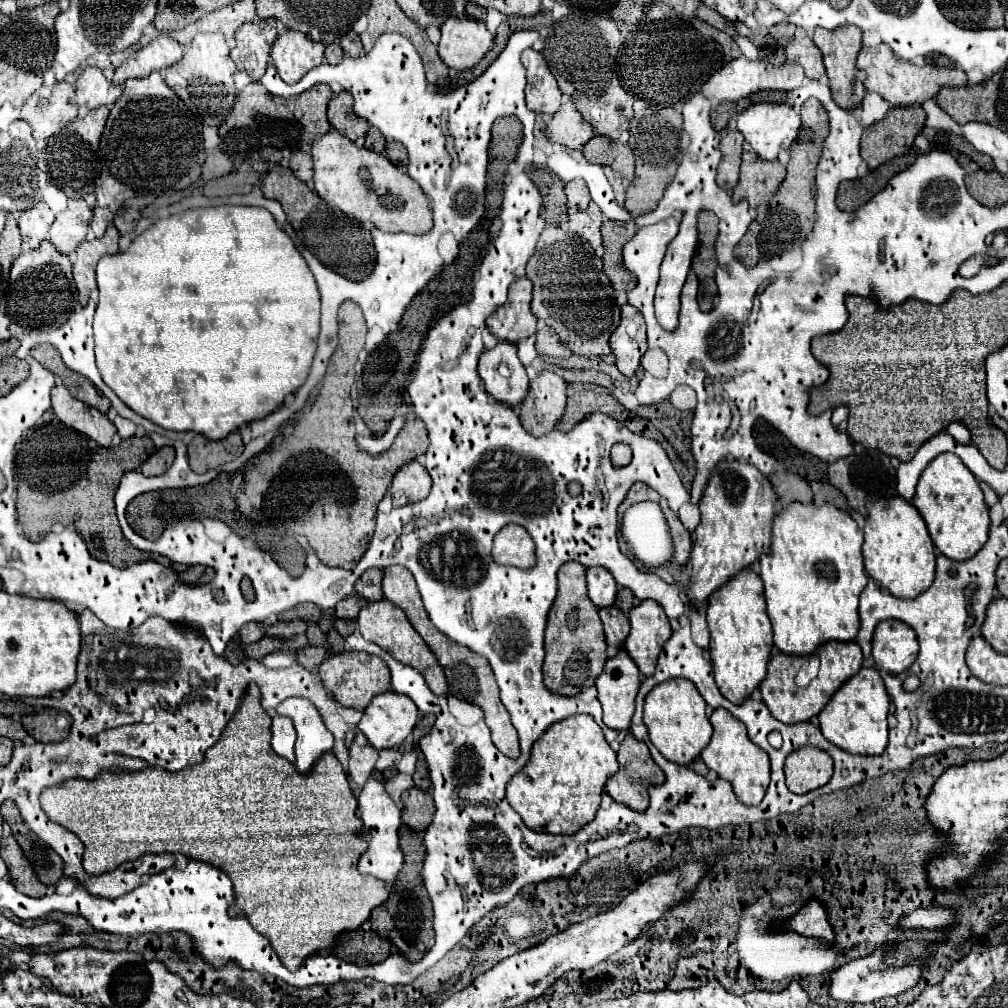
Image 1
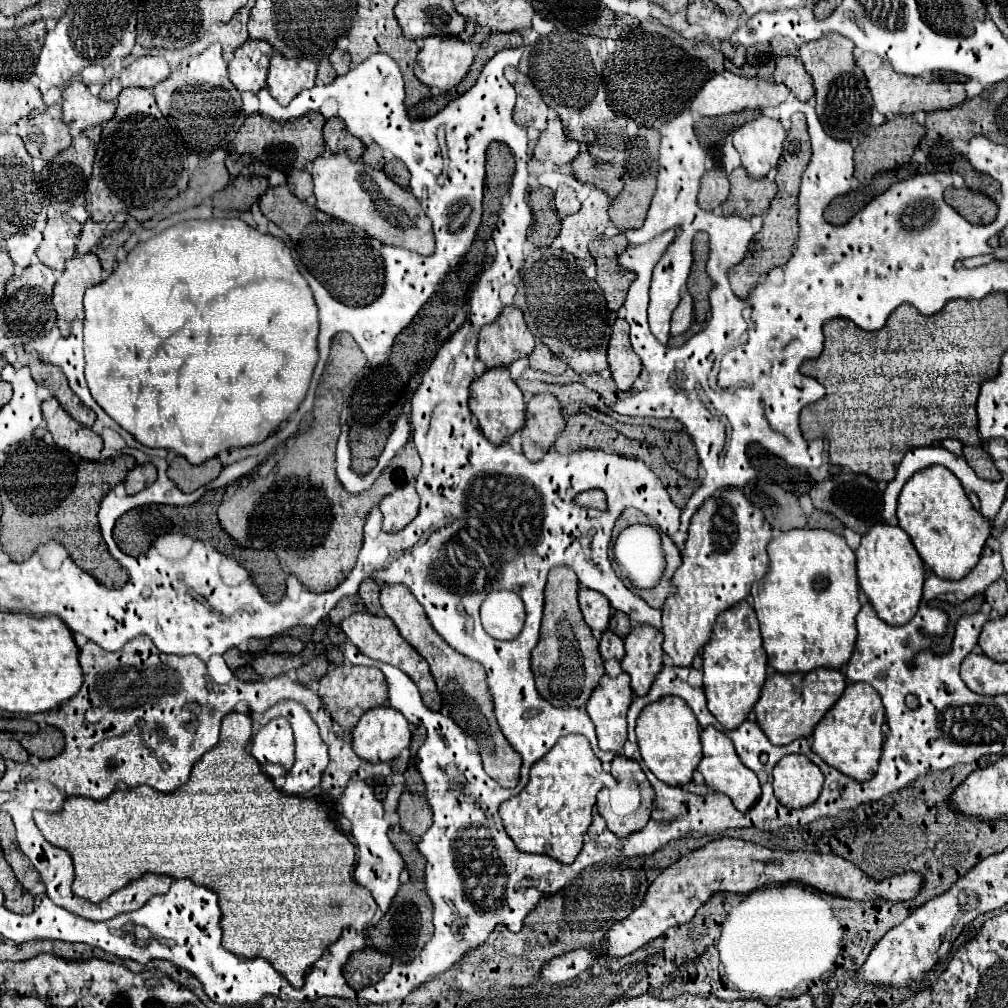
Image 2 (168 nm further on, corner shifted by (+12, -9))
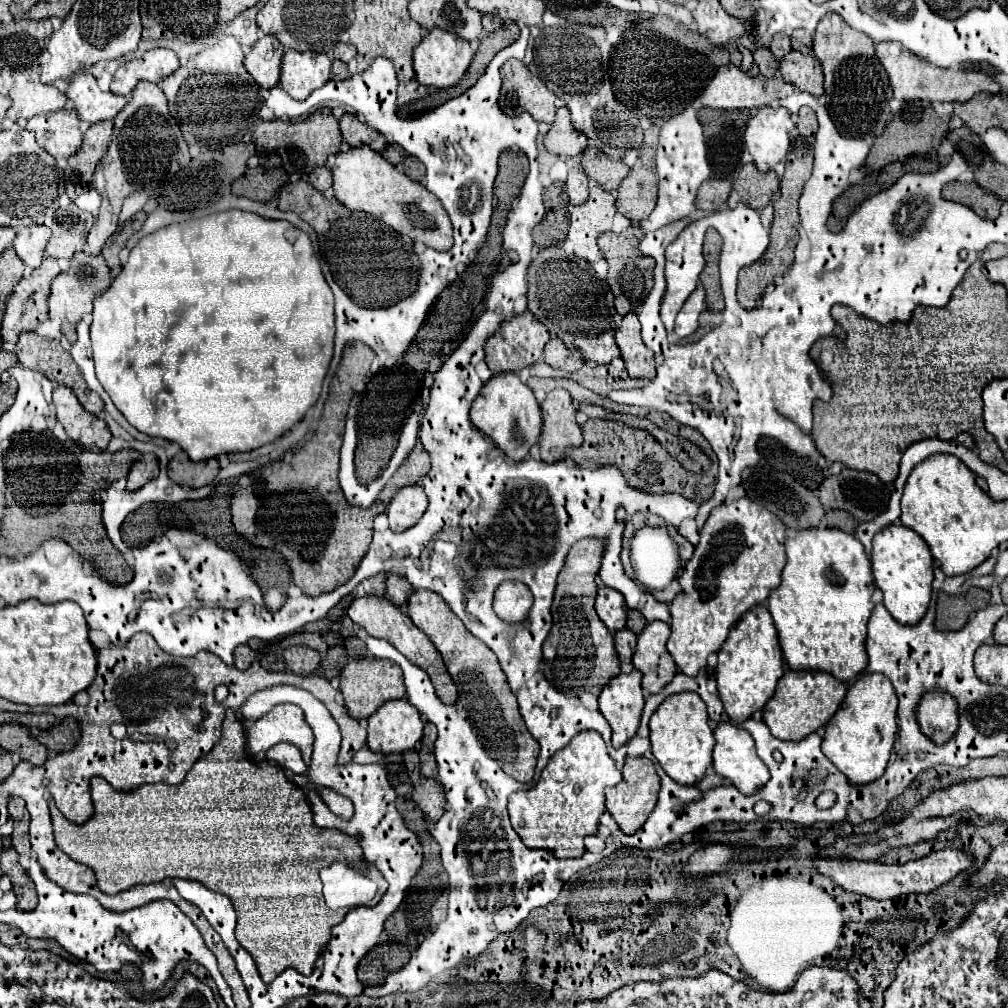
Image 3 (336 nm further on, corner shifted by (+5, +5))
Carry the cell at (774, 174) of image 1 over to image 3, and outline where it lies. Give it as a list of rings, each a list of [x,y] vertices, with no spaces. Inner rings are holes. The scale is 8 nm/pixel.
[[[745,164],[733,180],[733,192],[727,200],[729,208],[735,208],[737,204],[747,204],[753,210],[765,208],[773,196],[779,192],[779,178],[771,170],[767,174],[761,174],[755,164]]]

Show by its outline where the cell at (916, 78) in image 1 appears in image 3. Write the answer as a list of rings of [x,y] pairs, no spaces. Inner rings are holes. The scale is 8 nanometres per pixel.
[[[881,42],[875,46],[877,56],[883,68],[889,74],[895,98],[903,100],[929,100],[929,102],[967,102],[977,92],[991,92],[999,94],[1003,88],[983,72],[965,72],[965,70],[947,70],[925,62],[923,58],[907,52],[899,42]]]

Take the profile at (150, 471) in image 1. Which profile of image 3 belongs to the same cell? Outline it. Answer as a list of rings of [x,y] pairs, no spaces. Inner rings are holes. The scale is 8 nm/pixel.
[[[143,454],[133,466],[127,476],[127,490],[139,490],[143,484],[153,480],[159,474],[159,462],[155,454]]]

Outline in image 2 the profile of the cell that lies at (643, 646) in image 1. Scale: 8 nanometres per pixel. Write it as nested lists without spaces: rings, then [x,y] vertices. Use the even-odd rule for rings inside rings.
[[[636,626],[624,638],[626,654],[622,658],[622,670],[632,678],[632,690],[644,696],[662,668],[662,632],[654,626]]]

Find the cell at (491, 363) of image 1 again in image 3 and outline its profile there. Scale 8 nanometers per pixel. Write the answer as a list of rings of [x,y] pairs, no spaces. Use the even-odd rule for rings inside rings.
[[[503,372],[495,374],[481,390],[481,394],[475,398],[473,408],[469,412],[471,424],[493,440],[493,444],[505,452],[513,462],[519,462],[529,456],[529,450],[539,442],[543,420],[541,420],[541,408],[531,392],[529,386],[525,386],[515,372]]]

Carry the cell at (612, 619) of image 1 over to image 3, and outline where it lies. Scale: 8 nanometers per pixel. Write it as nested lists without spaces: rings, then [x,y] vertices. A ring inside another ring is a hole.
[[[627,628],[615,632],[613,636],[615,636],[615,648],[617,648],[617,652],[619,652],[619,660],[621,660],[623,664],[631,662],[633,652],[635,652],[635,644],[637,644],[637,636],[635,636],[631,630],[627,630]]]

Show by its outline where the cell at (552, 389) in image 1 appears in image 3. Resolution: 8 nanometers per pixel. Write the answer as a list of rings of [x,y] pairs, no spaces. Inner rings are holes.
[[[557,388],[547,394],[541,404],[543,412],[543,434],[539,440],[541,458],[545,462],[555,462],[565,458],[567,448],[583,444],[581,428],[575,422],[575,406],[567,390]]]

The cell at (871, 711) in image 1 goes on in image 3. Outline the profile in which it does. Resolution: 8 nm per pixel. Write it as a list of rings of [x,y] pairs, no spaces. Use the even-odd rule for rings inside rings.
[[[861,674],[847,690],[839,712],[825,726],[823,754],[847,776],[849,784],[869,784],[883,776],[897,734],[897,696],[883,674]]]

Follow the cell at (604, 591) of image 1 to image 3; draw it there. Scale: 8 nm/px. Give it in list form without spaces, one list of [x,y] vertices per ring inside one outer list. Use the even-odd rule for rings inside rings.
[[[607,586],[599,588],[595,610],[611,632],[617,632],[617,630],[625,628],[627,608],[625,608],[623,594],[619,594],[619,592],[615,592],[613,588],[607,588]]]

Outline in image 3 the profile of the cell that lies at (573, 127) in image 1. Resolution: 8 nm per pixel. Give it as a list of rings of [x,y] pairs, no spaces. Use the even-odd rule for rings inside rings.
[[[567,108],[557,110],[557,118],[545,136],[545,148],[557,156],[579,156],[587,148],[587,138],[571,126]]]

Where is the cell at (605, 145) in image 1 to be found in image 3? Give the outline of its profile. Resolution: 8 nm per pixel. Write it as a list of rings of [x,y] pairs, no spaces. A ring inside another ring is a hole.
[[[589,146],[583,156],[581,156],[581,166],[585,170],[585,174],[593,180],[599,180],[597,184],[603,186],[603,190],[607,192],[613,192],[617,190],[619,182],[627,176],[627,166],[623,162],[617,162],[617,160],[611,160],[607,158],[601,150]]]

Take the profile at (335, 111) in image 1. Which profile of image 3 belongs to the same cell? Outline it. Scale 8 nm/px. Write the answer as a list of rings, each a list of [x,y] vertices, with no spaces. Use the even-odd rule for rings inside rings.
[[[345,114],[339,122],[341,126],[341,134],[345,138],[345,142],[351,148],[359,148],[359,146],[369,146],[375,152],[383,152],[387,146],[387,138],[381,136],[377,130],[373,130],[371,126],[367,126],[365,122],[359,122],[357,116],[353,114]]]

